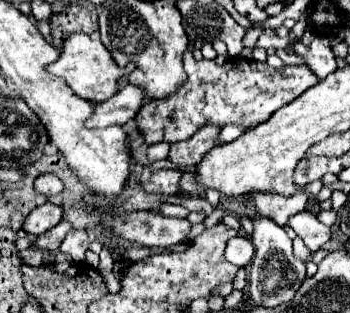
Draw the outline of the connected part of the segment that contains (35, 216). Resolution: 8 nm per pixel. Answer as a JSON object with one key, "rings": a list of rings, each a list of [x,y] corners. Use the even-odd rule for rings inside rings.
{"rings":[[[45,201],[43,205],[35,207],[35,209],[27,215],[27,219],[25,219],[25,223],[23,223],[23,229],[25,229],[27,233],[41,235],[41,233],[45,233],[47,229],[55,227],[61,219],[63,219],[63,207],[61,207],[61,205],[55,205],[55,203],[51,203],[51,201]]]}

